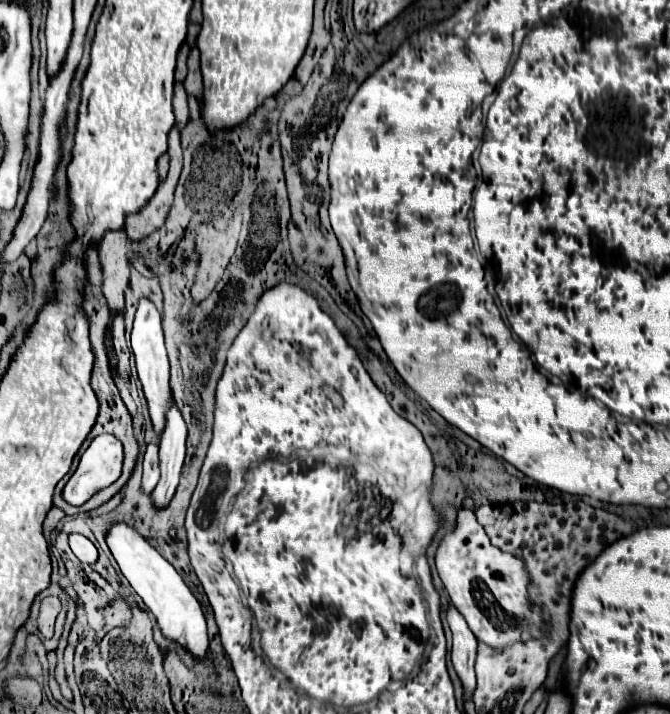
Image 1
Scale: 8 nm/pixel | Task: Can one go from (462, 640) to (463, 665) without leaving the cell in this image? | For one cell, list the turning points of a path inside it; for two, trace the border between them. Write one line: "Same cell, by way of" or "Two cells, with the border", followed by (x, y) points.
Same cell, by way of (463, 653)

